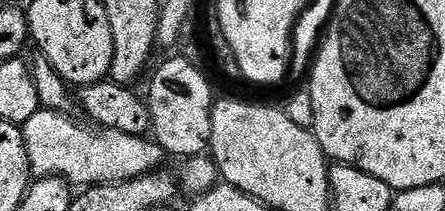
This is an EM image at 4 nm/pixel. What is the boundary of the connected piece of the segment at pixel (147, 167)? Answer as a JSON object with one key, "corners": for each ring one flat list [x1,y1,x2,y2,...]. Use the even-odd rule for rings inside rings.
{"corners":[[40,109,21,129,29,168,35,178,63,178,72,187,100,186,106,182,124,182,158,171,165,152,150,137,103,130,94,134,79,122,66,118,58,110]]}

